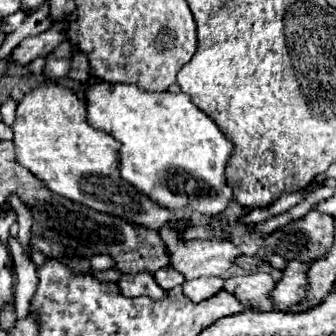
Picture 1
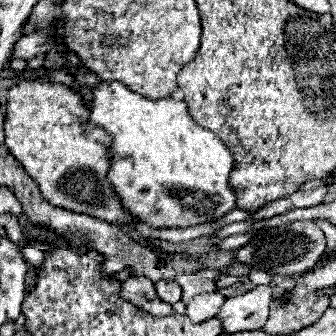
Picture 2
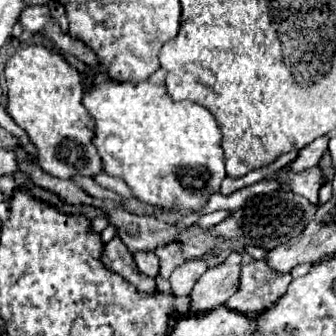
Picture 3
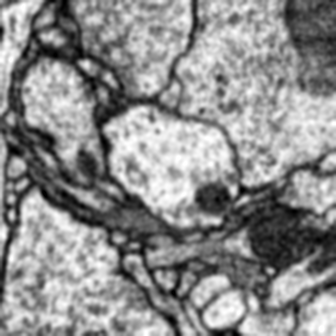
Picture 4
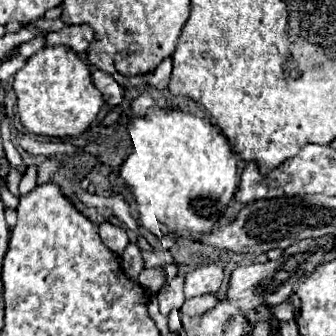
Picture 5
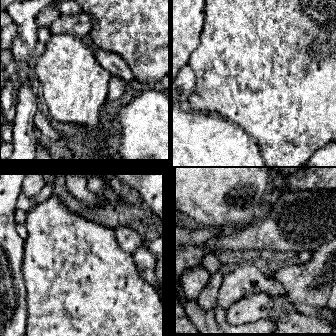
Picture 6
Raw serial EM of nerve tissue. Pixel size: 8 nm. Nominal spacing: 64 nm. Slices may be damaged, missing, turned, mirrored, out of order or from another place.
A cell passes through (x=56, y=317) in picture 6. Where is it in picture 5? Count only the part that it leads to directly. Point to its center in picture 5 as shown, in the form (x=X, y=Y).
(x=76, y=335)

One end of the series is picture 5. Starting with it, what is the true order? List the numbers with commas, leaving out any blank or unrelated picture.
5, 6, 4, 3, 2, 1

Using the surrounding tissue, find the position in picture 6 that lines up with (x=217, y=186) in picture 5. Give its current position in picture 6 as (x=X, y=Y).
(x=248, y=182)

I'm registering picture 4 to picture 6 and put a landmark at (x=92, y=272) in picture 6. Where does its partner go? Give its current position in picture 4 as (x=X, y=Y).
(x=74, y=262)

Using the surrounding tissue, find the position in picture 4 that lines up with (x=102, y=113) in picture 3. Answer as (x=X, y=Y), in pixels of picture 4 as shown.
(x=120, y=128)

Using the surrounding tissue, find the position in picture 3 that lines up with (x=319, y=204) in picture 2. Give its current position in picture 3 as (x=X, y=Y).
(x=306, y=173)

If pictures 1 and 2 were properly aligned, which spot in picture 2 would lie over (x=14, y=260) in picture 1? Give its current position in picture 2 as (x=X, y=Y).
(x=19, y=265)

